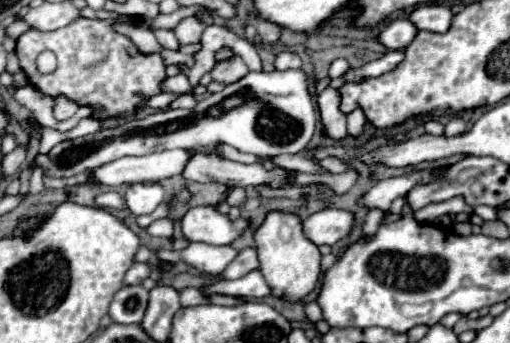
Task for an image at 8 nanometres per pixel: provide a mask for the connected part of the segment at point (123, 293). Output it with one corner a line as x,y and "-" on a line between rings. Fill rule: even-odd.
127,285
115,293
109,317
113,323
139,323
149,301
149,291
141,285

